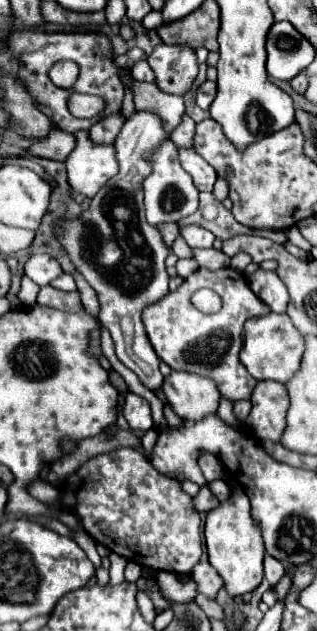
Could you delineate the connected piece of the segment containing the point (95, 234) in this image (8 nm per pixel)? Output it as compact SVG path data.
M135 112L121 128L117 140L115 140L115 156L119 162L119 172L97 192L97 196L91 200L91 206L81 212L75 218L61 218L55 222L57 230L53 232L55 240L63 246L67 256L71 258L73 266L83 274L83 278L89 282L89 286L97 292L99 298L99 322L111 332L111 338L115 342L117 358L133 370L141 384L149 388L151 392L159 390L163 384L163 374L159 372L159 358L153 352L153 346L149 344L145 324L141 320L141 314L147 306L155 304L163 296L169 294L169 274L165 270L165 258L171 254L171 248L163 242L159 230L151 226L145 220L145 206L143 206L143 180L151 174L151 166L147 162L147 156L157 148L161 140L167 140L167 134L163 132L161 120L151 112Z

